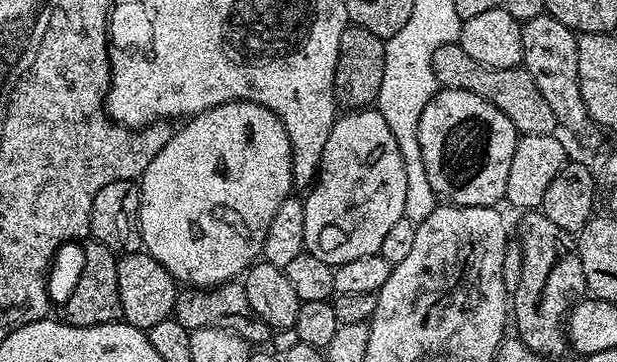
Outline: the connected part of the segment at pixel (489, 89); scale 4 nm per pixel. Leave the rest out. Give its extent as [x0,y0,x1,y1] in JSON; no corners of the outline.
[432,43,558,135]

